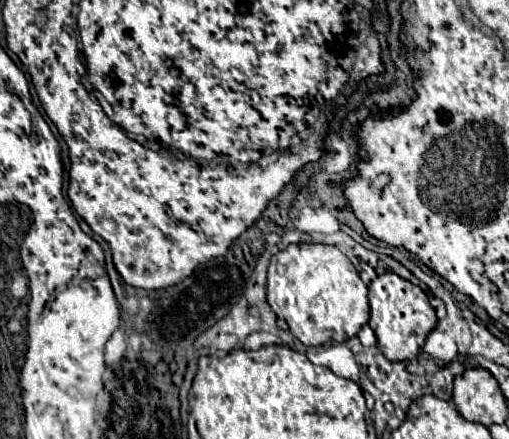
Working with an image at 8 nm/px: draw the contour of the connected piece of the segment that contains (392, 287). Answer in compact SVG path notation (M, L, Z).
M387 272L377 276L369 284L369 304L371 304L369 326L377 336L377 346L383 352L383 356L391 362L413 360L413 356L421 352L429 332L437 324L437 316L433 306L429 304L427 294L419 286L397 276L395 272Z

